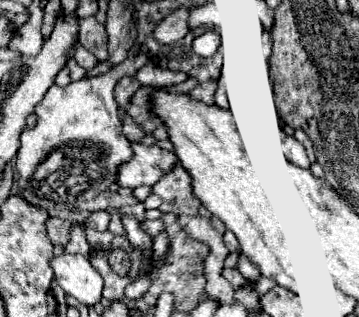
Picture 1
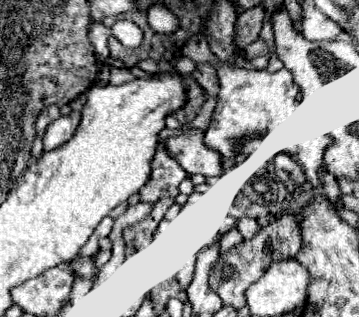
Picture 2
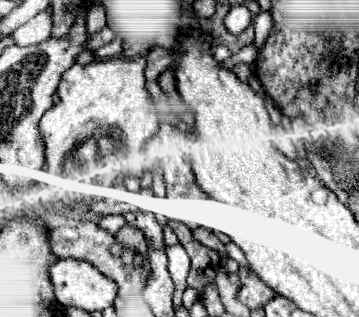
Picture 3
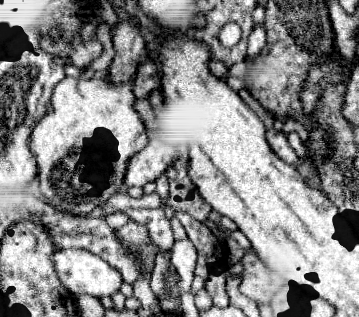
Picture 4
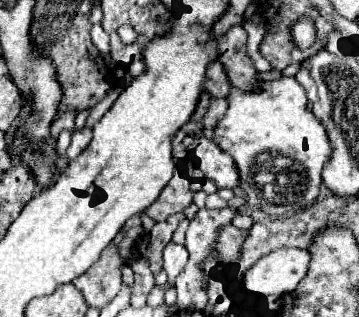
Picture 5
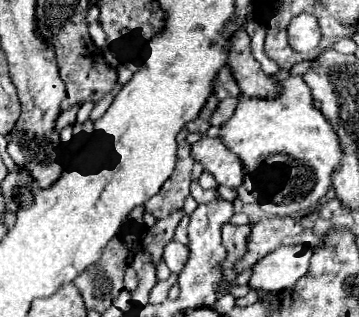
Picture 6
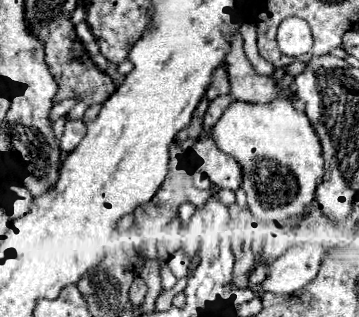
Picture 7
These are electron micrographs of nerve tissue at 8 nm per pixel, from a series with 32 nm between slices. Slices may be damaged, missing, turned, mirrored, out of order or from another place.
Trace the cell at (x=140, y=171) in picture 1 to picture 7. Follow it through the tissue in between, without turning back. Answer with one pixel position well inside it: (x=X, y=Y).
(x=223, y=170)

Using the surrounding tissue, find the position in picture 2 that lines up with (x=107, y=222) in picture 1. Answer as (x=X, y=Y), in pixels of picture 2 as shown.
(x=241, y=230)

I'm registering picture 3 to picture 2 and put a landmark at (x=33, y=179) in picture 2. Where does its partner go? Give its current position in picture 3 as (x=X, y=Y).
(x=310, y=184)

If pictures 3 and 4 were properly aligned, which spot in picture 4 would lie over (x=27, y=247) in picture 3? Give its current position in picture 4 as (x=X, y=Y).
(x=34, y=237)

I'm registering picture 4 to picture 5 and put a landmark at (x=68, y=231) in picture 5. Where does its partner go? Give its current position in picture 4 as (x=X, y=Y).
(x=290, y=231)

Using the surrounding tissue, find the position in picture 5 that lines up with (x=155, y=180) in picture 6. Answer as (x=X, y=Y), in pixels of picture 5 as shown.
(x=154, y=186)

